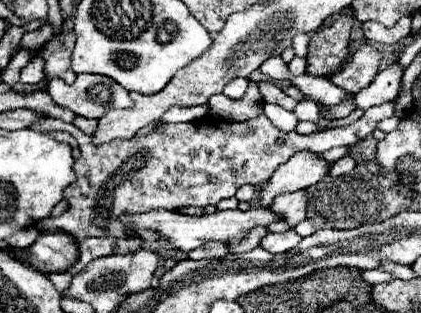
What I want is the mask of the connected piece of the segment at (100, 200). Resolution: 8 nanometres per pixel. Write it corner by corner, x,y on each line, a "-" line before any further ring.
382,103
366,109
366,113
348,127
326,129
322,133
300,135
276,129
266,115
250,121
234,123
218,117
206,117
190,123
170,123
164,131
154,129
134,139
113,139
104,145
92,145
90,137
76,131
81,156
75,160
76,181
64,190
68,211
56,219
40,221
38,231
66,231
74,239
86,237
138,237
142,241
166,239
152,229
126,227
118,219
122,215
146,213
152,209
178,211
180,207
208,207
220,199
234,197
242,185
260,187
270,179
274,169
300,151
326,151
340,145
354,145
368,137
382,119
394,115
394,103

